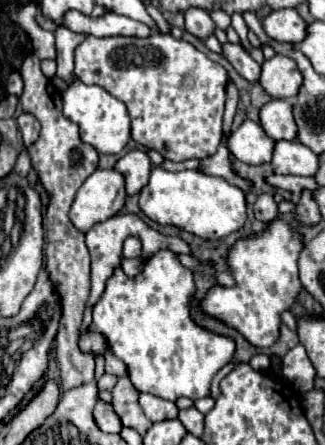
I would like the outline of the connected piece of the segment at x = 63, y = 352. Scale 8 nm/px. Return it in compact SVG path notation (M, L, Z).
M30 56L24 60L22 68L22 80L24 80L24 92L20 96L20 104L24 112L30 112L38 118L42 130L40 138L30 144L28 156L32 162L32 168L38 174L40 184L50 196L46 214L44 214L44 232L46 232L46 270L52 280L52 288L56 288L56 296L60 296L60 328L56 336L56 360L60 368L62 388L72 390L82 384L92 382L94 378L94 356L82 354L78 348L78 332L82 326L82 314L84 306L90 296L90 256L88 248L84 244L84 234L74 228L70 222L70 206L74 202L74 196L82 182L98 168L98 152L90 146L80 142L78 138L78 126L68 120L62 114L62 98L56 86L40 72L40 60L36 56Z

